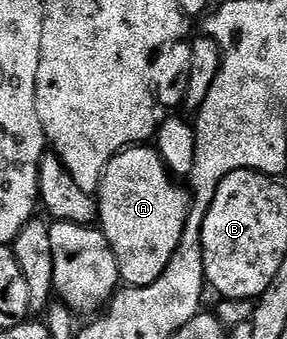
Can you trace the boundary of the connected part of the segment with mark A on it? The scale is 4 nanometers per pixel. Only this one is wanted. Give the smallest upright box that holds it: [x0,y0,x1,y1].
[95,145,191,287]

